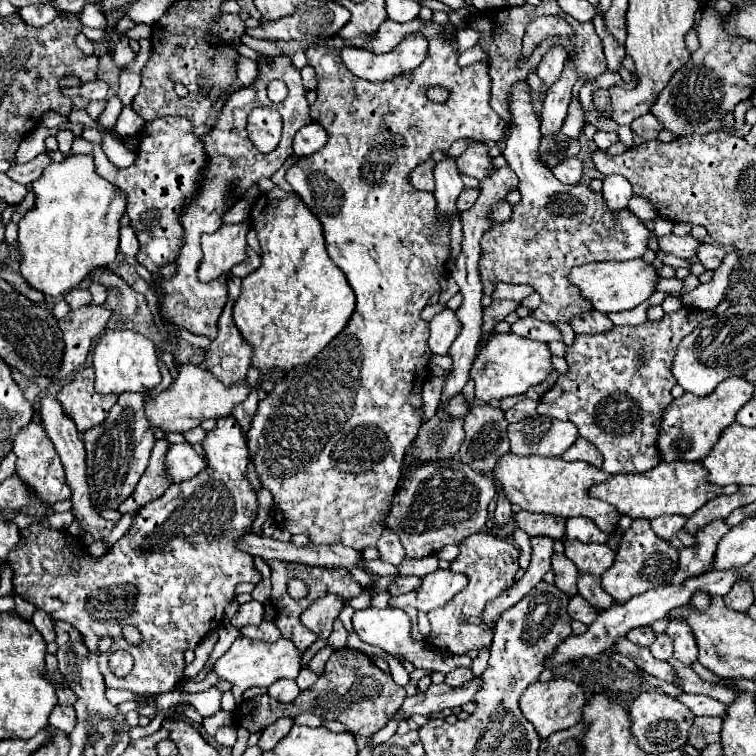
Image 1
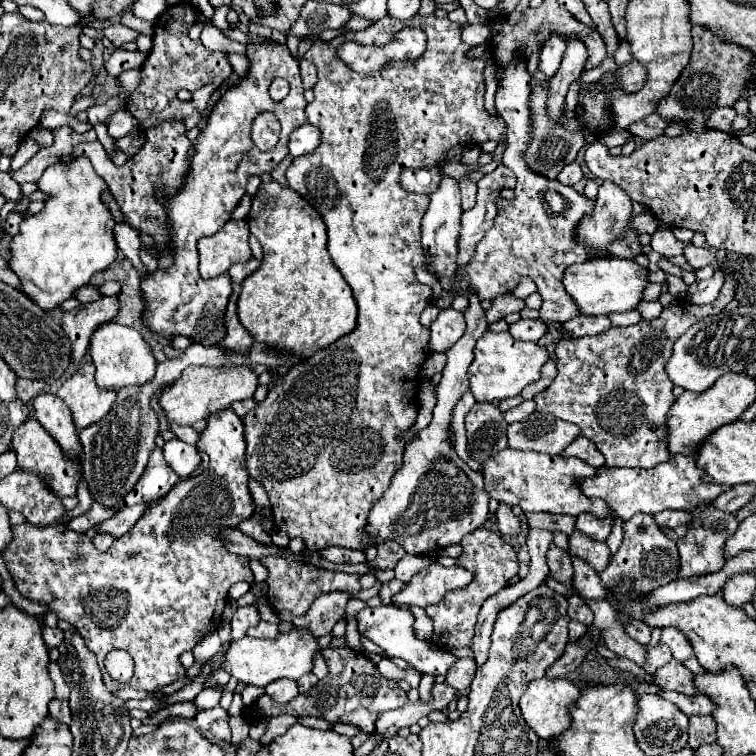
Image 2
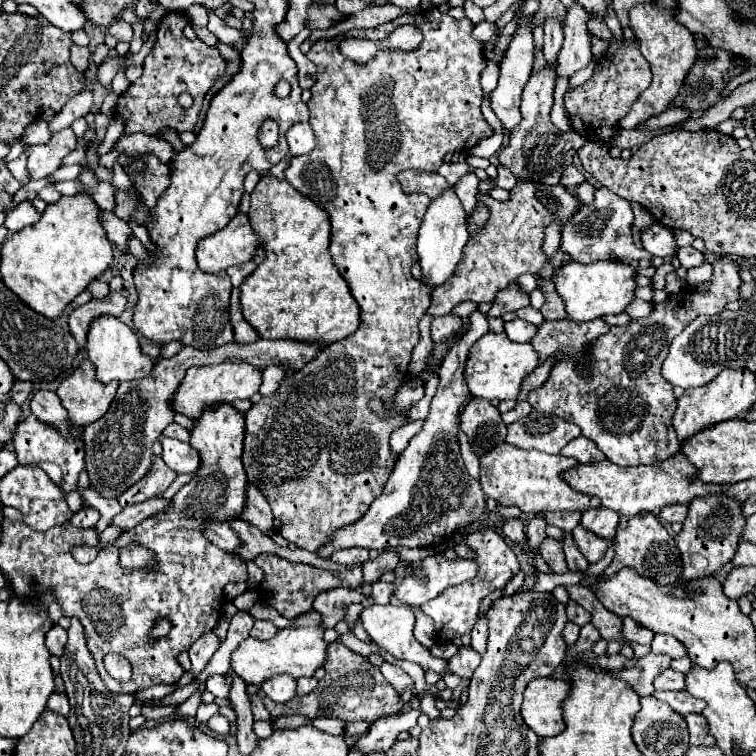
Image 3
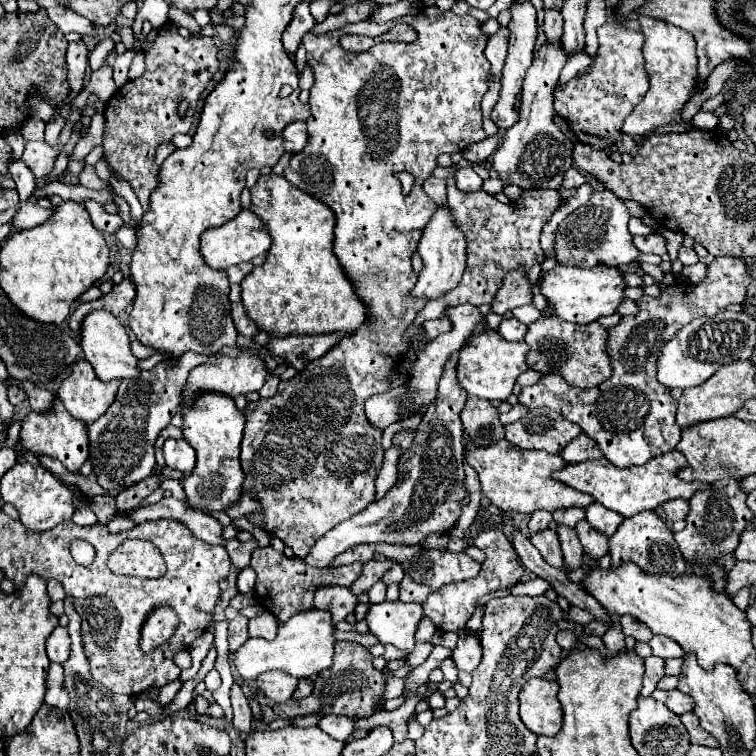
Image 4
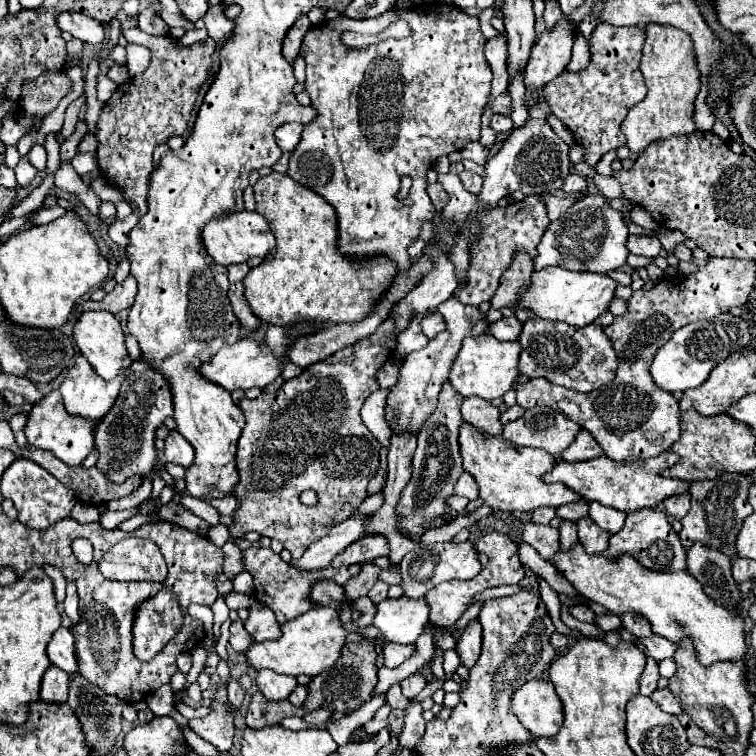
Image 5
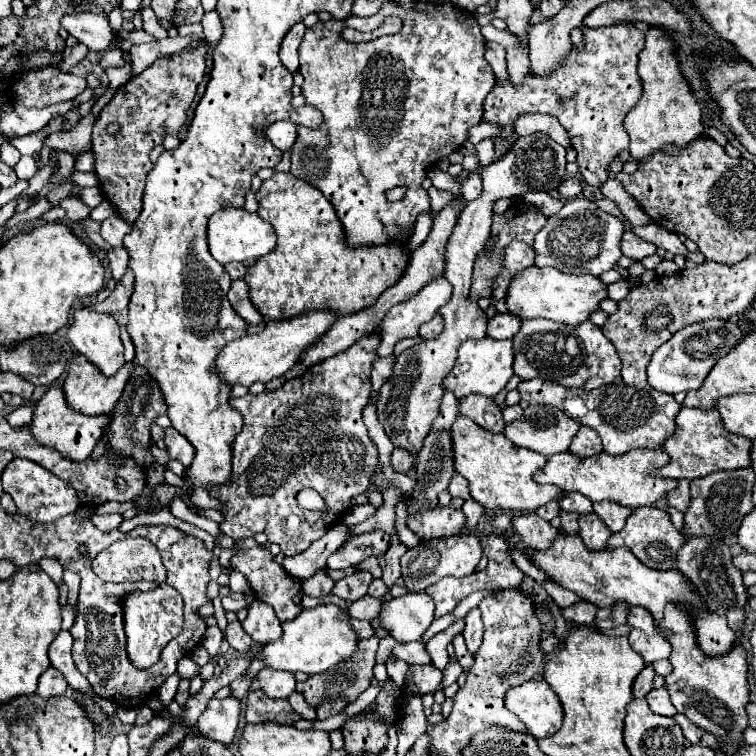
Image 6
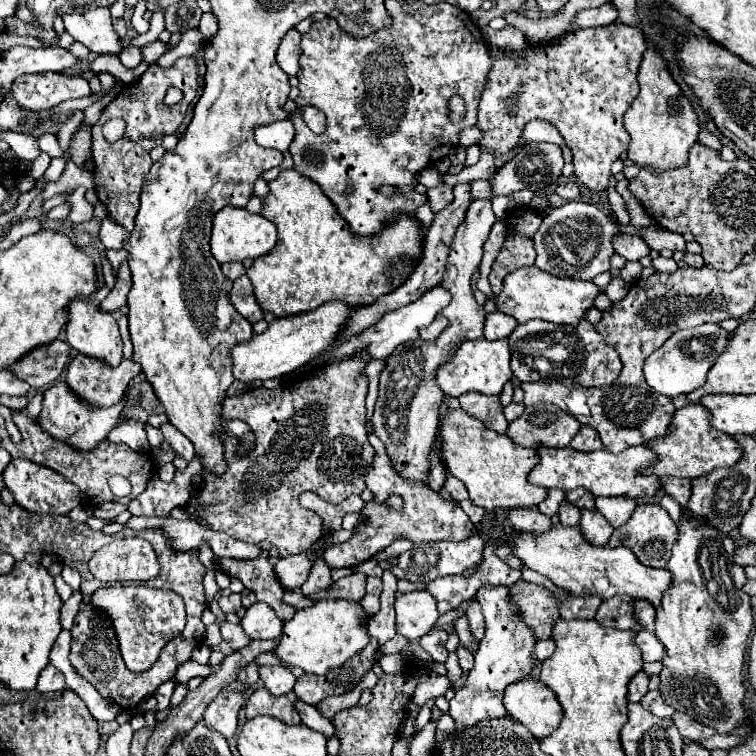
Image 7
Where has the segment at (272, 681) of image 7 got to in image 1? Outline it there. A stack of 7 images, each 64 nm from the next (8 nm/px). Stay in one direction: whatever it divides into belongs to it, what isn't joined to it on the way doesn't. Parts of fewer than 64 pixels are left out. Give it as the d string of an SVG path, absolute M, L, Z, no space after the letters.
M276 680L268 686L268 694L278 702L292 702L300 694L300 688L294 684L294 680Z

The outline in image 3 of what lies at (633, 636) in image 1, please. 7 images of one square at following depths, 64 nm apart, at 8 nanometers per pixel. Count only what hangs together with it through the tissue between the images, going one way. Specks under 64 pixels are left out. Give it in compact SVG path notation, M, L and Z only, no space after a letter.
M624 618L622 632L628 642L638 642L638 644L650 644L654 638L652 630L644 628L642 624L636 624L636 620L632 620L632 618Z

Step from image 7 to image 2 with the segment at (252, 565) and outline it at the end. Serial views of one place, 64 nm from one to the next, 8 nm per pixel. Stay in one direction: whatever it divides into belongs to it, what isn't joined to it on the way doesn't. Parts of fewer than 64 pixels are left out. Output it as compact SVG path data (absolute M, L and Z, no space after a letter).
M268 556L262 560L262 564L268 568L270 576L268 576L268 602L270 606L276 610L278 614L278 630L282 634L294 632L294 618L302 616L312 602L326 592L348 592L348 594L358 594L360 592L360 582L358 582L358 574L346 574L346 572L330 572L324 570L320 566L314 564L306 564L306 562L294 562L294 560L282 560L278 556Z

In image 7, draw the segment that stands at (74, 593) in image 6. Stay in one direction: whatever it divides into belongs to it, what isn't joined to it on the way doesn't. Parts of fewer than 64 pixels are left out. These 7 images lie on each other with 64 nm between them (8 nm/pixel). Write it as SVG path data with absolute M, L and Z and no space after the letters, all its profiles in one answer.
M64 566L62 578L64 578L64 582L66 582L74 592L80 588L80 572L76 572L74 568L66 568L66 566Z

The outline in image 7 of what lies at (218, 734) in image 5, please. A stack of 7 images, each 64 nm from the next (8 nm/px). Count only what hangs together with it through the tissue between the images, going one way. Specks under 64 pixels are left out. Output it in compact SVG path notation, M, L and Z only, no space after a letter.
M220 692L204 712L204 724L220 732L226 740L236 734L238 712L244 704L242 692Z

